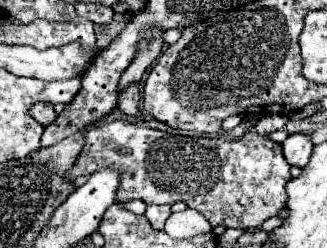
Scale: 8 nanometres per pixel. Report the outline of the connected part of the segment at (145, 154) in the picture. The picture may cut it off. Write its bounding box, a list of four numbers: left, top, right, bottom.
[70,115,290,229]

